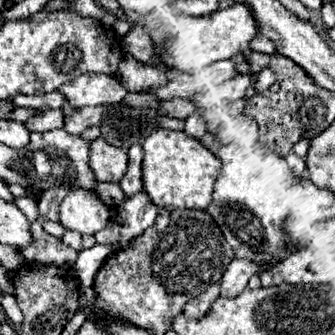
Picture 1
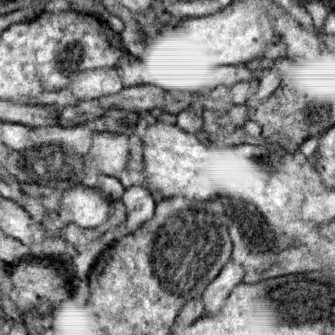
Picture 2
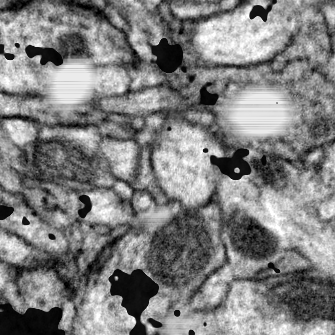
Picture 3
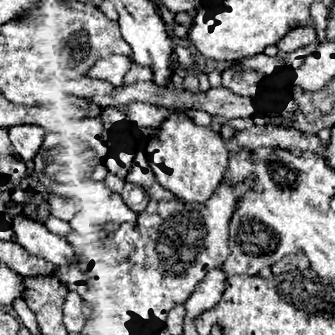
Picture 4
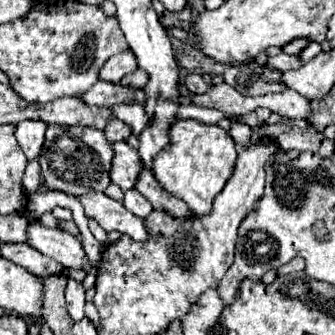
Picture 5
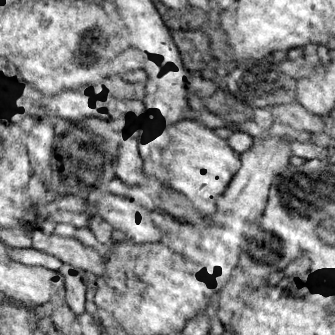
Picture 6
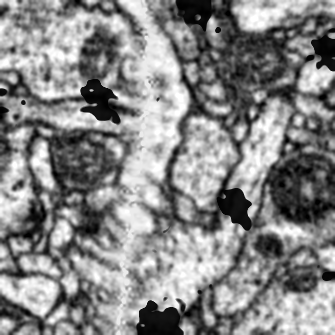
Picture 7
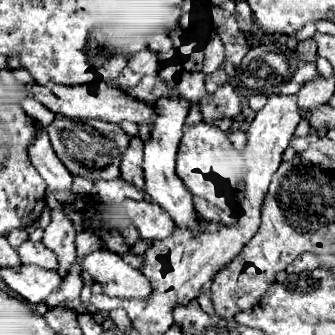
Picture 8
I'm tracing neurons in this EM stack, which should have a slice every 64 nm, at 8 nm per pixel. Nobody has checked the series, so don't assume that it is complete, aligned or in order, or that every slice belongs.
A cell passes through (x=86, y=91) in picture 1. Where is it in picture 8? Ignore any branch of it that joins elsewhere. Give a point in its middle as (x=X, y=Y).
(x=143, y=62)

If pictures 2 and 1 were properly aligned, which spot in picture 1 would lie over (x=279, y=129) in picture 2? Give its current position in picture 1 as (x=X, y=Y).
(x=276, y=126)

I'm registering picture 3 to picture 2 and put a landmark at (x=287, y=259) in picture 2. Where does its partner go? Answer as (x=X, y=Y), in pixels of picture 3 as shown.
(x=285, y=259)

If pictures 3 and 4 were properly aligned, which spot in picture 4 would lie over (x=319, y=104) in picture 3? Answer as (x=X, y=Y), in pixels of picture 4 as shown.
(x=312, y=91)

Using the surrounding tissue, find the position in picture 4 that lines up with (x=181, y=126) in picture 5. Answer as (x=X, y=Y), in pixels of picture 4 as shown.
(x=177, y=123)

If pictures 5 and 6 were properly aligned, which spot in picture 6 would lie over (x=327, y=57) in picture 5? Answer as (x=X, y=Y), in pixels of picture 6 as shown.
(x=329, y=65)

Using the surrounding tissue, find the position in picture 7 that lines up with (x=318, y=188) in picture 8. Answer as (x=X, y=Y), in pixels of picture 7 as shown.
(x=318, y=177)

